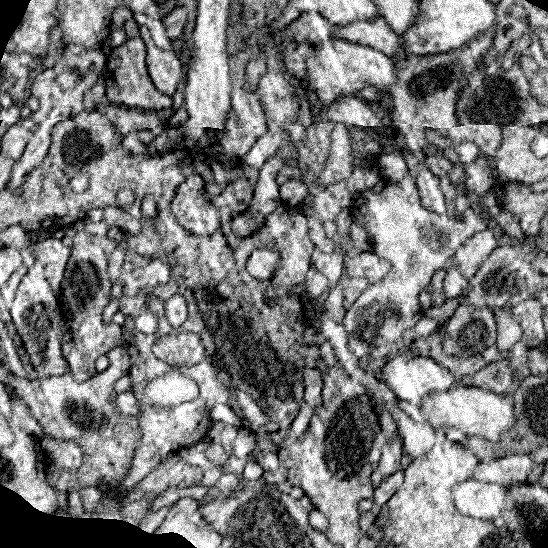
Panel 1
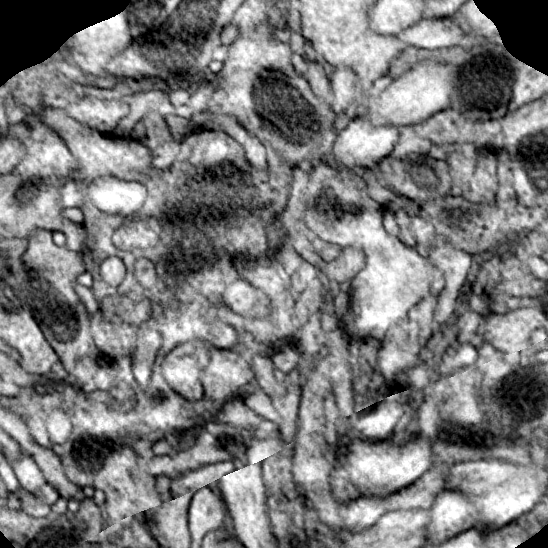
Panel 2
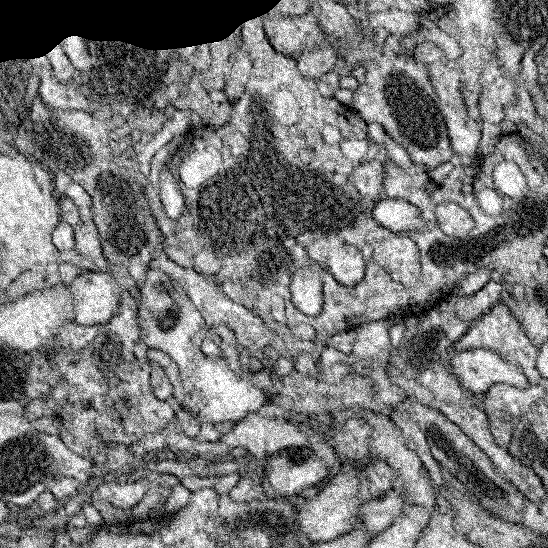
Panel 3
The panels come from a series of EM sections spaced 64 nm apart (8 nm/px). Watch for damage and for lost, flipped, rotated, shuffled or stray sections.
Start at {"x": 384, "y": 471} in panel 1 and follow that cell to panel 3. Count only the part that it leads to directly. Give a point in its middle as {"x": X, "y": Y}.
{"x": 86, "y": 238}

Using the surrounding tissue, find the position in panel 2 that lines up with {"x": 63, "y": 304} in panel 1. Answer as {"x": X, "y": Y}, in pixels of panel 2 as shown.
{"x": 37, "y": 306}

